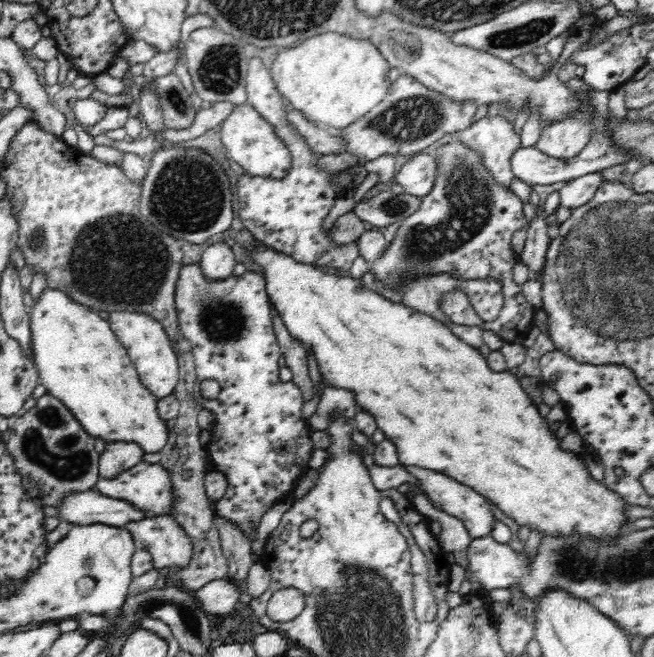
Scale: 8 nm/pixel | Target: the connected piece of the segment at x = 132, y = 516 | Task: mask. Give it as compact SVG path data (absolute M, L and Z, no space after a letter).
M93 488L68 496L55 513L61 520L75 524L116 527L124 527L127 522L147 518L146 512L136 510L129 502L102 496Z

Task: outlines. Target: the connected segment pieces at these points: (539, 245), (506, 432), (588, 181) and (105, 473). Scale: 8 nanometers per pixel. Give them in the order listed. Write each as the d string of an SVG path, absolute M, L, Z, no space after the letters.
M544 212L540 216L536 214L536 218L528 228L528 235L522 252L517 255L517 261L528 267L528 271L533 272L537 280L541 280L545 270L547 250L551 244L545 220L546 214Z
M259 241L250 243L245 250L248 250L246 255L248 255L250 263L260 269L258 273L264 279L265 293L269 299L271 312L275 312L275 316L280 319L280 323L290 333L290 337L298 341L305 348L307 354L314 356L323 384L332 388L341 388L353 394L357 411L361 410L372 416L376 424L378 424L377 429L382 432L386 439L392 440L392 444L396 447L397 455L402 466L409 469L417 467L434 471L434 473L442 474L444 477L451 478L464 486L468 486L474 492L492 500L502 512L505 512L508 516L516 520L519 525L526 524L531 529L538 529L540 534L567 535L570 533L580 533L580 535L592 535L594 537L615 537L620 531L623 531L620 530L620 522L628 518L622 516L622 507L628 504L625 504L614 491L608 490L604 484L598 485L594 479L590 478L585 466L582 468L582 464L572 454L560 452L556 448L556 442L558 440L548 434L548 428L546 428L544 420L538 416L536 407L532 405L530 397L524 393L524 390L520 387L520 383L518 383L518 378L512 373L509 371L494 372L490 370L485 359L478 352L478 349L460 341L450 332L450 328L444 327L440 322L437 322L437 319L432 318L429 314L420 313L402 303L386 299L384 295L362 285L360 280L356 280L350 276L327 274L326 272L322 272L323 270L314 268L315 266L310 266L310 264L296 262L288 254L275 252L274 248Z
M596 172L568 181L558 192L560 195L559 207L571 212L583 206L592 198L592 195L596 194L596 187L603 180L603 176Z
M114 442L106 445L105 451L99 456L99 480L114 480L120 474L134 469L141 461L145 452L141 446L133 442Z

